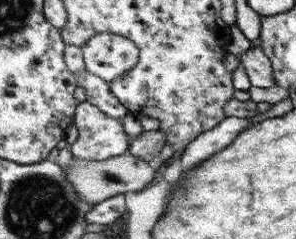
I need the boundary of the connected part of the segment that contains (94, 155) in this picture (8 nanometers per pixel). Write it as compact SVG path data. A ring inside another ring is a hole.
M81 102L76 107L76 117L73 124L79 130L79 137L74 144L68 145L73 156L85 160L105 160L109 157L121 155L131 149L130 138L125 133L122 120L115 119L101 111L95 104Z

